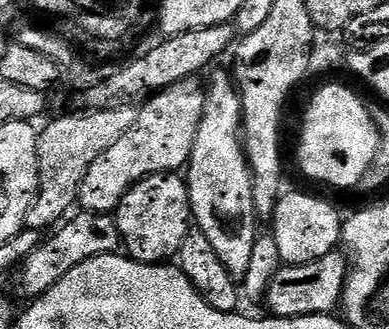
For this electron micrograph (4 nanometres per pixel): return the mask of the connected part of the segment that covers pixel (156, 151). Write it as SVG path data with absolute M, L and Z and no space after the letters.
M190 78L167 86L162 92L150 96L144 104L140 105L135 126L131 126L131 130L127 130L127 134L119 138L119 142L115 142L115 146L106 150L98 160L91 162L87 170L87 178L83 178L81 183L79 204L84 211L116 213L119 202L125 197L127 190L131 190L131 186L135 186L148 176L154 176L160 172L177 172L188 165L197 141L201 120L204 119L207 111L207 96L205 100L205 92L201 89L199 81L200 79Z

